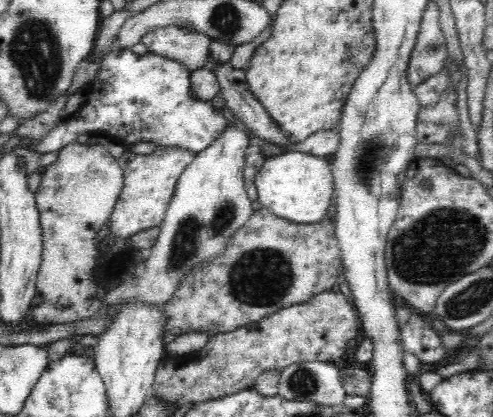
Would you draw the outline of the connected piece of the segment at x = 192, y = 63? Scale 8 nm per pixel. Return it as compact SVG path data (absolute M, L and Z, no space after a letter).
M178 26L154 28L142 36L141 42L148 52L180 60L191 73L206 67L210 55L210 37L201 33L188 33Z

